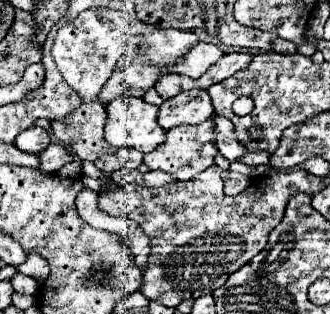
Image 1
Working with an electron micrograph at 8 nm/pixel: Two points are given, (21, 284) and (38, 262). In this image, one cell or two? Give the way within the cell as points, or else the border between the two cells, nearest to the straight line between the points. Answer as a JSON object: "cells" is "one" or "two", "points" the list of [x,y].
{"cells":"two","points":[[17,273],[22,273],[26,276],[35,278],[40,285]]}

